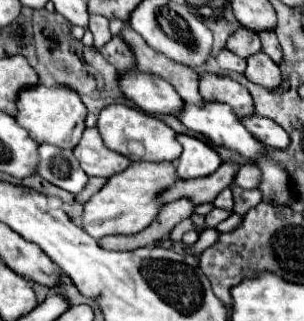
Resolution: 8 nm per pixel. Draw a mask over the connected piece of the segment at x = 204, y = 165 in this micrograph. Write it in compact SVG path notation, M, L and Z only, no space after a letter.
M178 134L176 140L184 148L180 158L176 160L176 170L180 178L210 176L222 164L218 152L212 146L208 146L204 140L188 134Z

